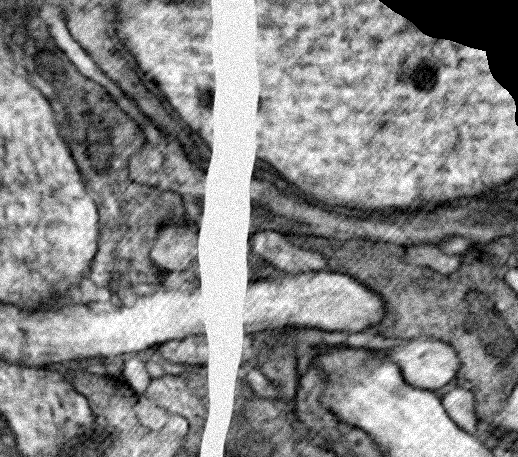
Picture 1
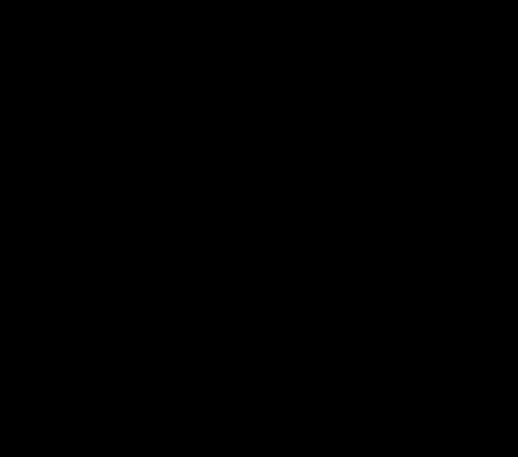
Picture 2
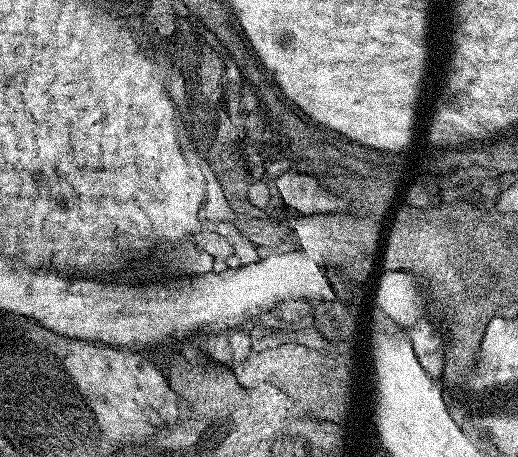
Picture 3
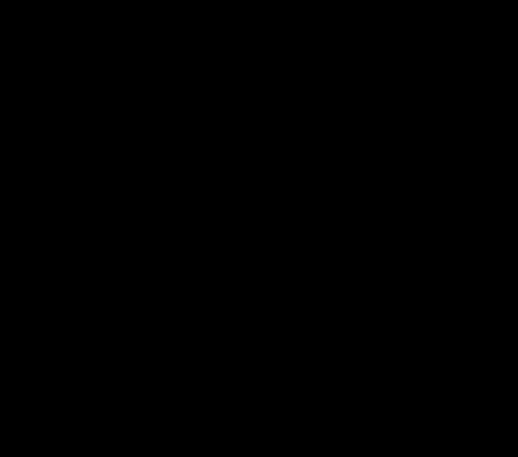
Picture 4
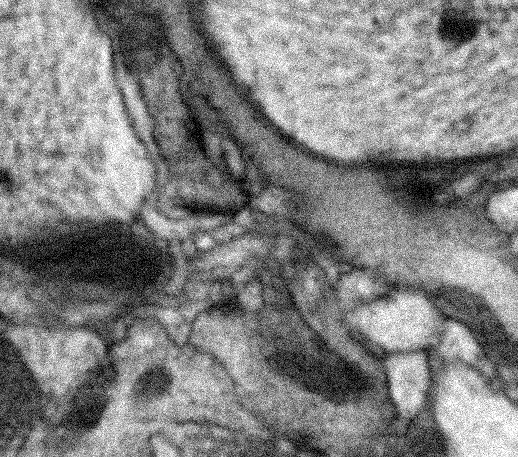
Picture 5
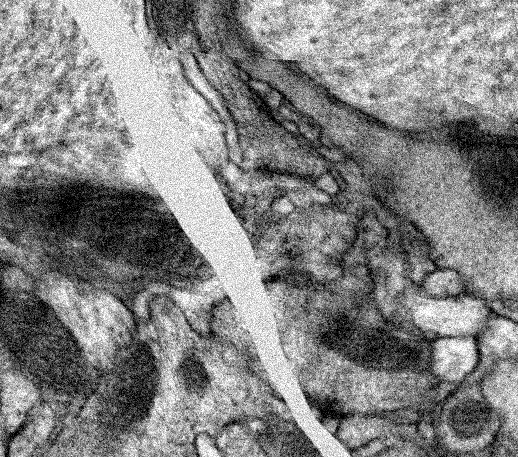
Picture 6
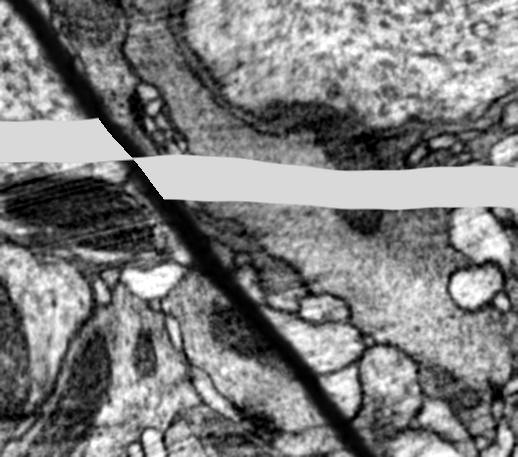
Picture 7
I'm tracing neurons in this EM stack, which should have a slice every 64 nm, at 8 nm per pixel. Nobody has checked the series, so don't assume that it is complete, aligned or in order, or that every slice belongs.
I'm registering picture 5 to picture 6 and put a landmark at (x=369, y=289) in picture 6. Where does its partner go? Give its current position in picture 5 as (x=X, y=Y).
(x=289, y=300)

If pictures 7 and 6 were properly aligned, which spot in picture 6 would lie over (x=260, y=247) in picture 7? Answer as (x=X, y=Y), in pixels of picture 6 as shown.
(x=407, y=213)

